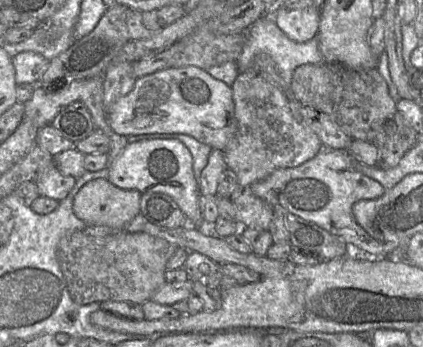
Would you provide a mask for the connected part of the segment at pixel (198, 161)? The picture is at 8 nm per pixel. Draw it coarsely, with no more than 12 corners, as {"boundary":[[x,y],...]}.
{"boundary":[[177,133],[127,136],[128,143],[150,139],[176,139],[191,153],[198,184],[212,151],[192,136]]}

